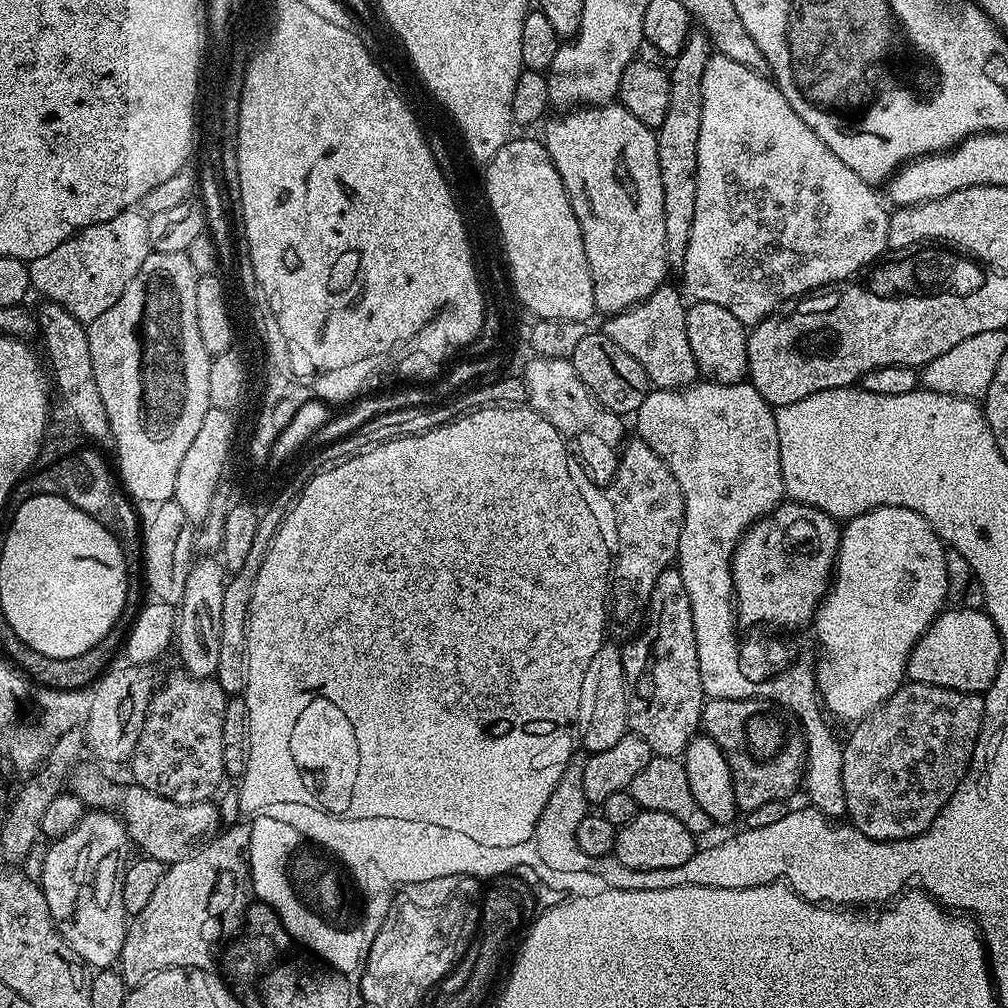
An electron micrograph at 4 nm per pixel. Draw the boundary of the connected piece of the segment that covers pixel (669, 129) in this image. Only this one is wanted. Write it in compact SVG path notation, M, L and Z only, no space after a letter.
M696 30L689 35L679 56L675 57L673 68L670 68L670 106L666 118L662 118L656 132L658 142L658 166L662 170L662 210L666 214L666 254L669 265L683 265L686 258L686 246L690 242L690 226L694 226L694 202L698 198L698 130L702 126L702 74L708 65L708 57L714 49L709 37L703 31Z

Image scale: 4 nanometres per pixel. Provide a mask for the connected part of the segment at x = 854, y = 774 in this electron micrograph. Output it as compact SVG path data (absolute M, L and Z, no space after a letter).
M905 682L888 700L888 703L876 709L866 720L861 720L851 729L852 737L843 741L842 747L842 790L846 794L846 816L852 827L857 828L866 838L871 840L909 840L921 836L938 818L946 802L954 794L954 790L962 782L962 778L972 765L972 755L984 725L984 696L978 692L959 692L953 688L943 688L937 684L914 684Z

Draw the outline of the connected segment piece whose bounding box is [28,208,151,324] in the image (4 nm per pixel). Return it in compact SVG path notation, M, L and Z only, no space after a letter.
M127 208L106 222L84 228L41 258L29 261L29 285L47 301L62 305L81 323L89 324L114 306L150 252L149 224L145 213Z

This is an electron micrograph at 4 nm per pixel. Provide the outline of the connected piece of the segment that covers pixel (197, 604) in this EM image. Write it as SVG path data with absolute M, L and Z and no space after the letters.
M200 558L186 574L186 590L178 605L174 652L180 655L183 671L199 680L215 677L221 655L222 598L226 569L219 559Z

